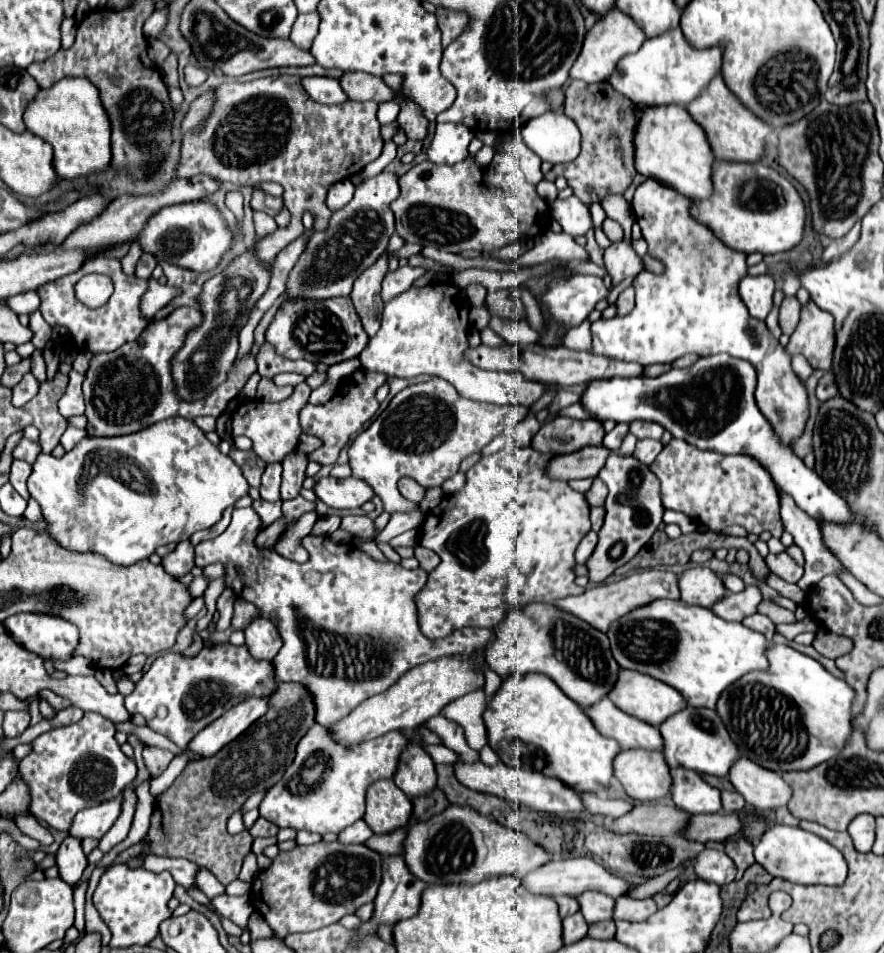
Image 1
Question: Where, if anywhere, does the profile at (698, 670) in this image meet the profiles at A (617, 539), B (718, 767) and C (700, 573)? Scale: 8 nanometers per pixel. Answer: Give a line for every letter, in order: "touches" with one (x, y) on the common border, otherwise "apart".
A: apart
B: touches (701, 707)
C: touches (694, 604)

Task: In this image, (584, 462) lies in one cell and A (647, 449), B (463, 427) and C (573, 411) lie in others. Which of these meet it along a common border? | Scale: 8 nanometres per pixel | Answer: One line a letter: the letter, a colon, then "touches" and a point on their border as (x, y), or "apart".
A: apart
B: apart
C: apart

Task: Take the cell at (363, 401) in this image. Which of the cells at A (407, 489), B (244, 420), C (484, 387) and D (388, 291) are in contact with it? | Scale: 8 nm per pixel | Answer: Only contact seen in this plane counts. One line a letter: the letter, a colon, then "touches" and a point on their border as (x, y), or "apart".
A: apart
B: touches (298, 417)
C: touches (374, 371)
D: apart

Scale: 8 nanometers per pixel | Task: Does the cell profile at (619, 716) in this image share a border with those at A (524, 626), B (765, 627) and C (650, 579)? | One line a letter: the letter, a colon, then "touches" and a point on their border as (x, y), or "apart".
A: touches (596, 702)
B: apart
C: apart

